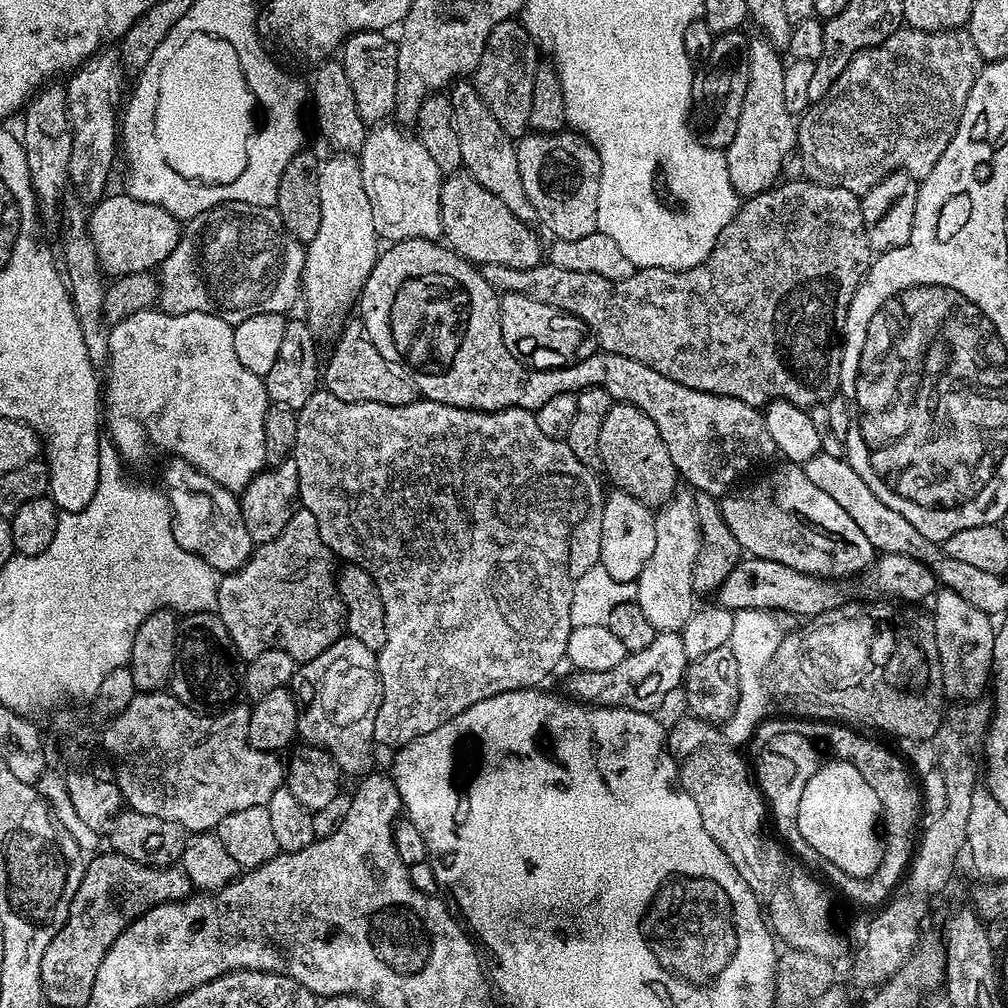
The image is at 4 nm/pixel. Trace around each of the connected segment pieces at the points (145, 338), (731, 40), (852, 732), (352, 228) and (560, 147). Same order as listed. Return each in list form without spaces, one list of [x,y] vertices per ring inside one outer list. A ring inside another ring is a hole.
[[[149,310],[146,312],[135,312],[124,320],[111,325],[108,334],[108,380],[102,384],[102,420],[106,425],[107,435],[113,446],[120,452],[125,461],[140,460],[148,452],[148,440],[156,448],[161,448],[172,458],[179,458],[190,462],[202,474],[214,478],[224,488],[237,494],[243,492],[244,487],[251,482],[253,477],[259,473],[266,464],[266,434],[264,433],[264,419],[269,406],[269,398],[264,389],[264,381],[258,374],[246,370],[242,362],[238,362],[238,354],[234,354],[233,325],[227,324],[222,317],[214,312],[187,312],[186,314],[172,314],[163,310]]]
[[[740,30],[719,33],[714,50],[710,50],[710,58],[695,69],[692,77],[690,123],[696,138],[707,148],[728,148],[730,142],[734,142],[734,134],[738,134],[738,114],[742,114],[742,98],[746,98],[750,74],[749,37],[744,34]]]
[[[772,718],[767,721],[766,728],[769,733],[797,732],[806,739],[828,744],[831,755],[837,760],[845,760],[862,774],[870,782],[870,787],[880,803],[880,818],[882,821],[882,851],[880,853],[880,865],[874,874],[866,878],[860,878],[860,884],[880,884],[880,892],[891,897],[897,891],[896,883],[905,879],[909,864],[912,863],[914,845],[917,843],[918,825],[922,817],[922,788],[912,777],[912,772],[887,748],[876,740],[871,740],[863,731],[849,726],[844,722],[813,722],[808,719],[793,719],[791,724],[784,718]]]
[[[332,154],[328,161],[319,165],[317,174],[318,195],[321,203],[321,221],[318,232],[306,244],[304,253],[304,269],[300,279],[302,289],[302,305],[308,313],[306,319],[313,333],[335,333],[349,319],[354,305],[360,299],[360,292],[364,288],[370,270],[376,264],[378,255],[378,237],[374,230],[374,210],[370,210],[370,198],[366,198],[366,186],[362,186],[360,161],[352,154]]]
[[[565,130],[563,132],[537,132],[529,131],[515,141],[516,157],[518,158],[518,174],[522,177],[522,186],[526,189],[526,198],[530,198],[531,204],[536,211],[536,220],[544,223],[544,228],[557,240],[573,240],[574,238],[586,238],[586,234],[594,234],[598,231],[598,186],[602,182],[602,160],[598,158],[598,150],[586,137],[581,136],[575,130]]]

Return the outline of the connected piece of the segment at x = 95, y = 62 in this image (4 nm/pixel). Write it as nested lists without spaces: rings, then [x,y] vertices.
[[[101,50],[80,65],[67,77],[66,102],[68,117],[72,123],[72,145],[68,184],[75,199],[91,206],[105,195],[108,175],[112,172],[112,158],[118,154],[118,108],[121,103],[120,86],[126,77],[120,57],[115,51]]]

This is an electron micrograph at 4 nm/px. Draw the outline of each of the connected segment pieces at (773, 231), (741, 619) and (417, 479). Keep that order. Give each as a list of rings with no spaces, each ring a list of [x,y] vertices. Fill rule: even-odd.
[[[788,178],[756,196],[749,196],[740,205],[734,219],[725,226],[722,234],[718,234],[718,242],[714,242],[714,250],[698,266],[675,272],[669,268],[638,268],[630,278],[611,280],[602,278],[602,274],[582,274],[582,270],[564,270],[562,266],[554,266],[541,262],[538,266],[530,266],[526,270],[514,270],[514,266],[500,266],[495,262],[483,265],[482,271],[486,282],[496,289],[497,293],[517,292],[526,294],[538,302],[546,302],[550,306],[560,308],[564,312],[574,314],[586,322],[586,326],[595,336],[597,345],[603,351],[622,354],[626,358],[634,358],[634,362],[642,362],[642,366],[650,366],[650,370],[658,370],[658,374],[666,374],[674,382],[682,386],[690,386],[694,390],[702,390],[719,396],[729,396],[735,400],[746,402],[751,408],[763,409],[773,400],[788,400],[794,406],[811,410],[816,405],[827,405],[840,388],[842,379],[842,333],[850,302],[868,272],[868,266],[874,259],[874,249],[868,243],[866,226],[862,218],[861,197],[857,193],[826,186],[807,178]]]
[[[741,610],[736,613],[734,618],[734,630],[730,633],[727,647],[732,649],[735,660],[738,662],[738,700],[730,718],[722,725],[722,735],[729,744],[741,746],[756,732],[756,727],[765,723],[766,717],[770,712],[769,689],[766,687],[765,676],[768,664],[774,658],[775,650],[781,642],[781,633],[774,632],[748,632],[747,611]],[[765,715],[765,716],[764,716]]]
[[[318,390],[296,413],[298,422],[298,434],[292,447],[291,459],[295,460],[298,466],[298,490],[300,491],[299,503],[310,514],[314,514],[314,522],[318,522],[318,534],[322,542],[337,557],[345,556],[345,561],[358,564],[367,570],[370,578],[378,586],[378,594],[382,598],[382,610],[386,614],[386,643],[380,647],[376,657],[376,668],[380,671],[380,685],[382,686],[382,702],[378,706],[378,719],[374,721],[374,741],[377,745],[385,744],[391,750],[399,749],[401,746],[410,743],[411,740],[417,740],[419,736],[430,734],[438,730],[450,718],[462,714],[462,710],[470,710],[474,702],[482,702],[482,698],[494,698],[503,692],[518,690],[519,688],[535,688],[543,685],[543,680],[559,666],[560,660],[566,657],[566,642],[572,633],[572,623],[570,622],[570,601],[574,598],[574,585],[578,583],[578,578],[600,562],[600,543],[602,542],[602,510],[604,509],[604,497],[606,488],[600,485],[601,477],[593,469],[586,467],[578,458],[574,458],[574,450],[564,440],[555,440],[542,430],[538,430],[538,422],[535,415],[526,408],[502,408],[497,412],[483,412],[474,408],[459,408],[454,404],[443,404],[433,400],[417,398],[411,400],[408,404],[399,404],[390,406],[382,402],[342,402],[342,398],[334,398],[326,390]]]

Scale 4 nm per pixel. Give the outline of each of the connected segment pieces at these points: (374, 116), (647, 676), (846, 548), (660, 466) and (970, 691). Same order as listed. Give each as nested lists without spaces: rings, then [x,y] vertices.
[[[383,31],[355,32],[342,45],[342,63],[346,78],[350,78],[350,90],[354,90],[354,106],[358,106],[358,114],[364,119],[365,125],[375,126],[387,121],[396,111],[396,95],[398,94],[398,54],[397,41],[387,40]]]
[[[657,632],[654,642],[646,650],[630,652],[618,666],[601,672],[569,671],[564,688],[567,699],[578,704],[591,704],[597,708],[625,708],[639,712],[655,713],[664,699],[684,683],[684,671],[690,661],[686,646],[682,646],[679,632]]]
[[[785,463],[783,467],[774,469],[769,476],[762,477],[749,488],[737,487],[729,491],[720,500],[722,518],[726,518],[726,526],[730,526],[730,534],[738,538],[741,549],[748,556],[770,558],[774,562],[782,562],[782,566],[790,566],[811,576],[841,578],[871,568],[878,553],[870,538],[866,538],[866,534],[862,534],[861,528],[855,524],[854,518],[850,518],[850,514],[846,514],[846,510],[842,510],[842,506],[830,498],[830,494],[818,490],[818,486],[806,478],[801,465]]]
[[[613,403],[610,414],[602,418],[598,454],[605,472],[603,475],[608,475],[619,491],[638,498],[638,502],[650,509],[659,509],[678,491],[678,473],[670,458],[670,450],[666,450],[666,442],[662,442],[658,426],[654,426],[654,422],[650,422],[650,418],[646,418],[638,406]]]
[[[941,587],[935,593],[936,605],[930,609],[936,635],[937,658],[942,668],[944,695],[957,701],[975,700],[985,695],[984,687],[989,687],[992,672],[992,655],[996,628],[993,617],[972,606],[962,594]]]

